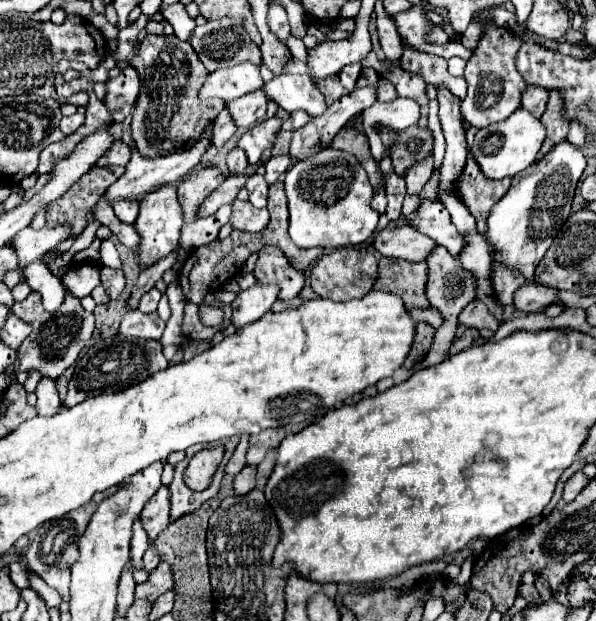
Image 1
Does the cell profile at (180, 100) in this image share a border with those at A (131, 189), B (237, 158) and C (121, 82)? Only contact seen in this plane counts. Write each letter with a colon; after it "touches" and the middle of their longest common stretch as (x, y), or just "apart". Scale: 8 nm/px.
A: touches (174, 151)
B: apart
C: touches (139, 86)

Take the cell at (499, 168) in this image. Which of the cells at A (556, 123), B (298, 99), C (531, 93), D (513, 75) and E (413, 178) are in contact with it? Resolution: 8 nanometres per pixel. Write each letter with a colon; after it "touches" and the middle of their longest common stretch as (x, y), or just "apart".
A: touches (544, 137)
B: apart
C: touches (530, 112)
D: touches (501, 120)
E: apart

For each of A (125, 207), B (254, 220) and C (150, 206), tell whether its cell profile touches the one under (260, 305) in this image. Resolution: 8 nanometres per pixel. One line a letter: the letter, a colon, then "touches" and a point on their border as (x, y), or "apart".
A: apart
B: apart
C: apart

